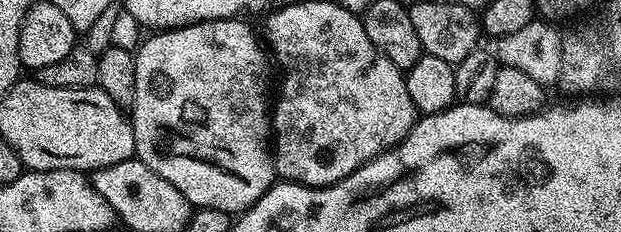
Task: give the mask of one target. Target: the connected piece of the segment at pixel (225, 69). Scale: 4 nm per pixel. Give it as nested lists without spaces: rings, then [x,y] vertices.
[[[244,19],[231,20],[204,20],[201,24],[192,24],[182,28],[157,30],[141,44],[141,49],[136,49],[135,55],[135,98],[131,105],[131,119],[133,121],[133,133],[135,134],[136,159],[151,166],[159,178],[167,178],[179,194],[183,194],[190,205],[197,208],[214,208],[230,214],[240,214],[249,209],[268,188],[275,183],[275,169],[273,166],[273,150],[271,147],[271,92],[269,96],[269,84],[265,81],[265,56],[266,49],[262,41],[253,33],[249,24],[244,24]]]

